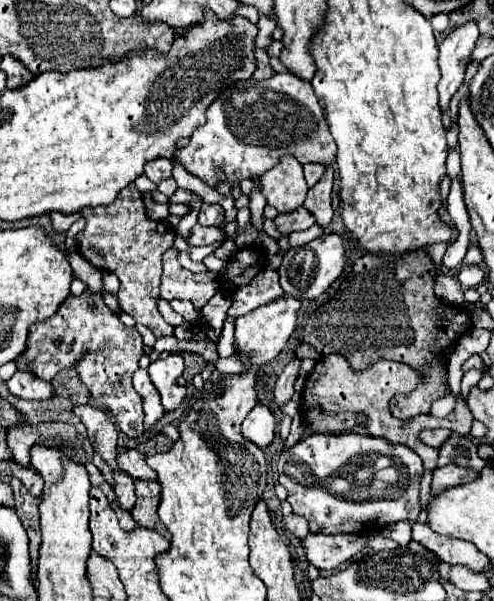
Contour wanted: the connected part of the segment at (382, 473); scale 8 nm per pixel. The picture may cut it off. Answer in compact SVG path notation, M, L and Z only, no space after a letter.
M312 433L302 437L278 457L278 483L288 491L292 513L304 517L312 533L364 533L398 521L416 521L420 515L418 495L424 465L408 445L394 445L386 439L360 433Z

